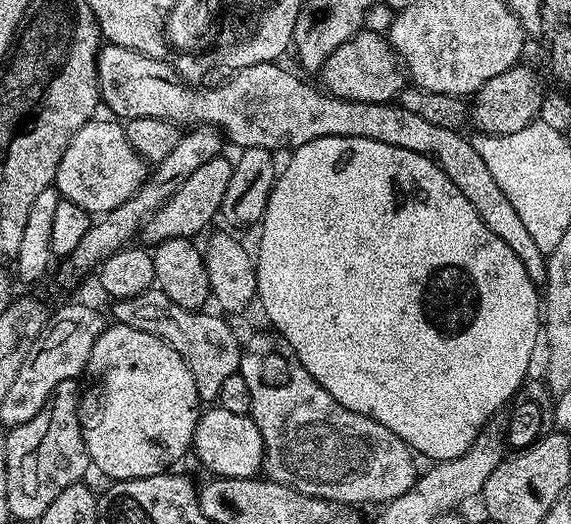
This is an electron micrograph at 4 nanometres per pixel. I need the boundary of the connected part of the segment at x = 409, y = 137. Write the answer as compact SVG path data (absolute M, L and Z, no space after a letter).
M102 43L101 50L97 54L97 88L101 92L100 103L110 108L112 115L125 120L135 118L163 118L167 122L178 126L200 126L210 124L212 128L221 131L222 137L233 144L238 144L238 149L267 148L278 150L286 148L292 150L311 142L315 138L327 138L328 136L342 136L343 138L371 138L375 142L387 142L387 146L400 146L403 150L415 150L424 156L430 155L437 161L439 167L445 171L447 178L463 190L467 202L475 206L479 218L491 230L491 234L499 234L511 250L523 262L527 274L534 284L544 285L547 278L545 262L546 253L539 250L538 244L531 239L531 233L527 231L527 225L519 219L515 206L511 206L507 194L499 182L495 182L487 162L479 158L479 152L475 150L473 140L465 137L458 130L443 130L443 126L435 126L427 122L427 118L419 118L412 110L403 110L399 102L380 104L379 102L355 102L354 100L341 100L338 96L330 96L320 87L312 88L305 80L300 80L293 72L280 68L281 64L263 63L247 66L245 69L234 71L229 76L230 80L222 82L218 88L203 88L204 86L189 87L181 80L174 65L165 58L151 58L147 54L139 54L135 50L127 50L118 44Z

